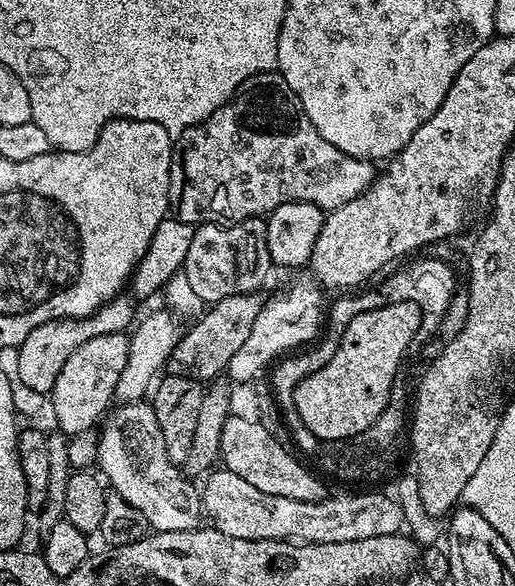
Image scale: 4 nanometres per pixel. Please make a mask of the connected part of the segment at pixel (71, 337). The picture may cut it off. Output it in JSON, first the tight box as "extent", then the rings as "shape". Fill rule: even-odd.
{"extent":[17,294,136,393],"shape":[[[123,294],[116,296],[114,300],[101,305],[91,316],[85,316],[81,320],[50,320],[37,326],[37,330],[29,330],[25,342],[18,346],[17,367],[21,382],[32,390],[50,393],[53,382],[57,382],[57,374],[61,374],[61,366],[65,366],[69,354],[73,354],[77,346],[101,334],[113,334],[130,329],[136,319],[135,308],[125,297]]]}

